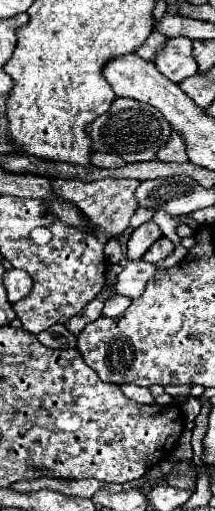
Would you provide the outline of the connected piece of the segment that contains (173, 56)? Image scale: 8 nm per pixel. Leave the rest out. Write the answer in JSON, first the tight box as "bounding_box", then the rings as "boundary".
{"bounding_box":[154,36,198,84],"boundary":[[[182,36],[168,38],[164,50],[156,54],[154,64],[166,78],[170,78],[176,84],[188,76],[194,76],[198,70],[192,58],[192,42]]]}

